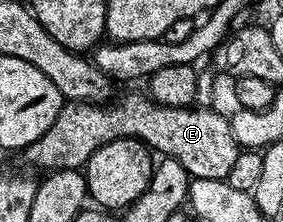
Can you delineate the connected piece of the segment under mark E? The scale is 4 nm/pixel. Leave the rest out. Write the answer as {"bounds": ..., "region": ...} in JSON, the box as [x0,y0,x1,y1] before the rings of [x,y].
{"bounds":[21,92,241,180],"region":[[[139,92],[117,100],[106,104],[64,103],[53,126],[37,142],[22,149],[21,156],[35,168],[47,168],[43,170],[79,170],[101,146],[120,138],[134,138],[156,153],[177,158],[197,180],[226,180],[229,170],[233,170],[233,162],[237,162],[241,149],[233,138],[230,119],[214,112],[214,107],[174,108],[156,104],[150,95],[143,93],[142,96]]]}

